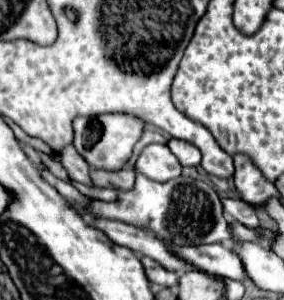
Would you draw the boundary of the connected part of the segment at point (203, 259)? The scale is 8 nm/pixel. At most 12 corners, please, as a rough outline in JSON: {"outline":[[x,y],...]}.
{"outline":[[227,245],[171,247],[201,271],[247,279],[243,261]]}

